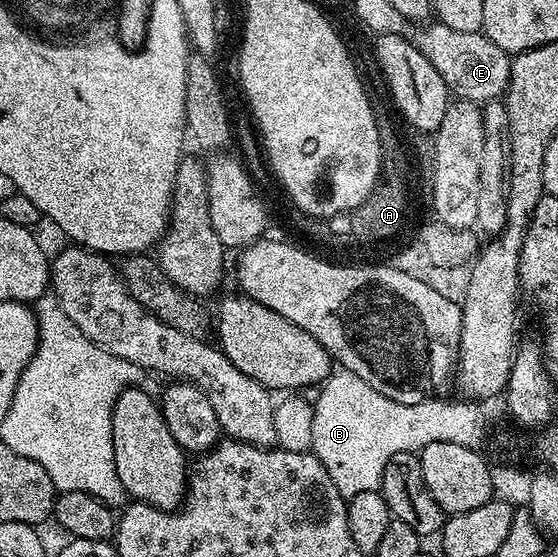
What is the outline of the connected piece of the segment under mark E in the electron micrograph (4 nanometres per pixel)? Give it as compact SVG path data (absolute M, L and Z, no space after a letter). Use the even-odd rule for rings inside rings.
M427 22L416 28L419 29L415 33L410 33L411 43L429 58L429 62L433 62L433 70L445 78L445 86L452 97L486 102L500 99L506 93L511 81L512 57L482 31L453 30L438 22Z

